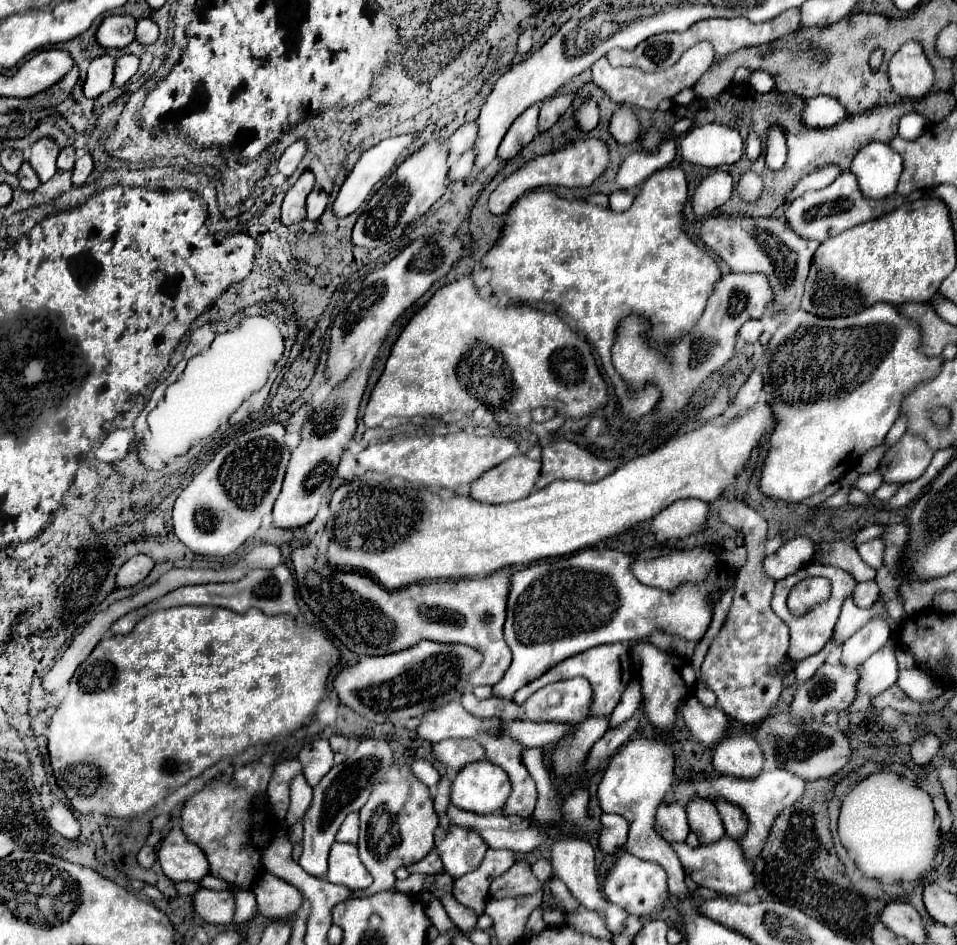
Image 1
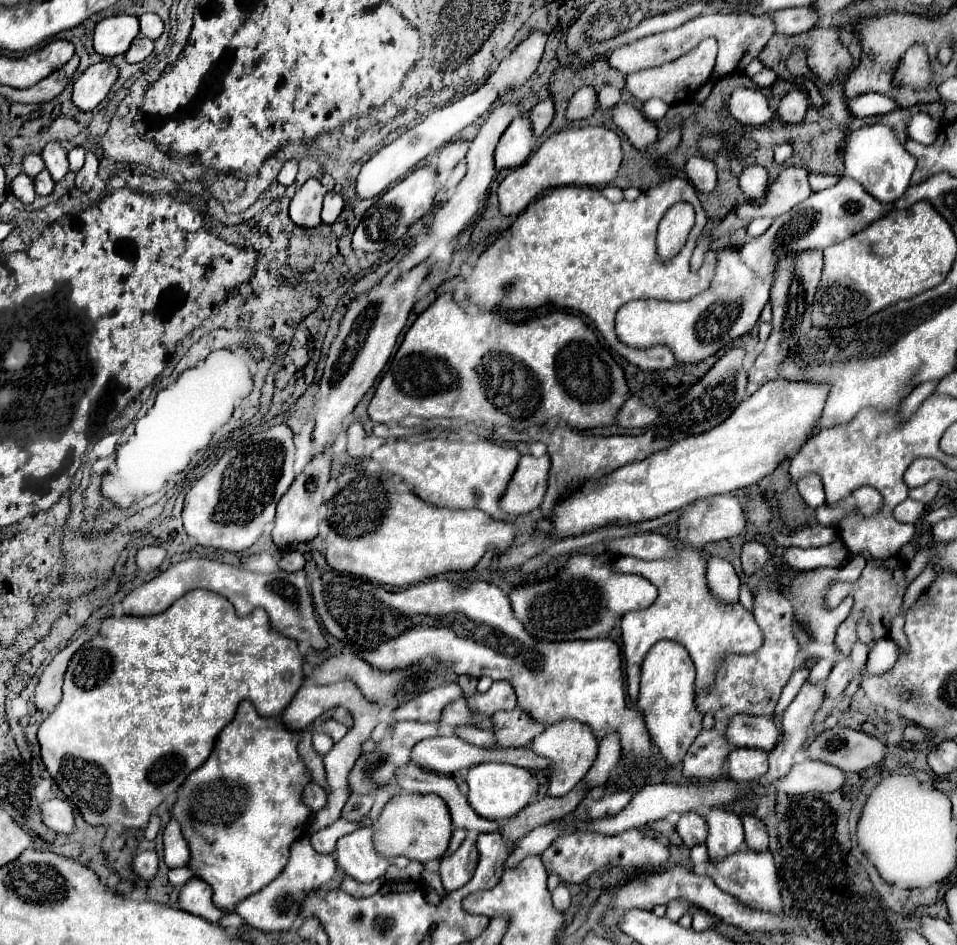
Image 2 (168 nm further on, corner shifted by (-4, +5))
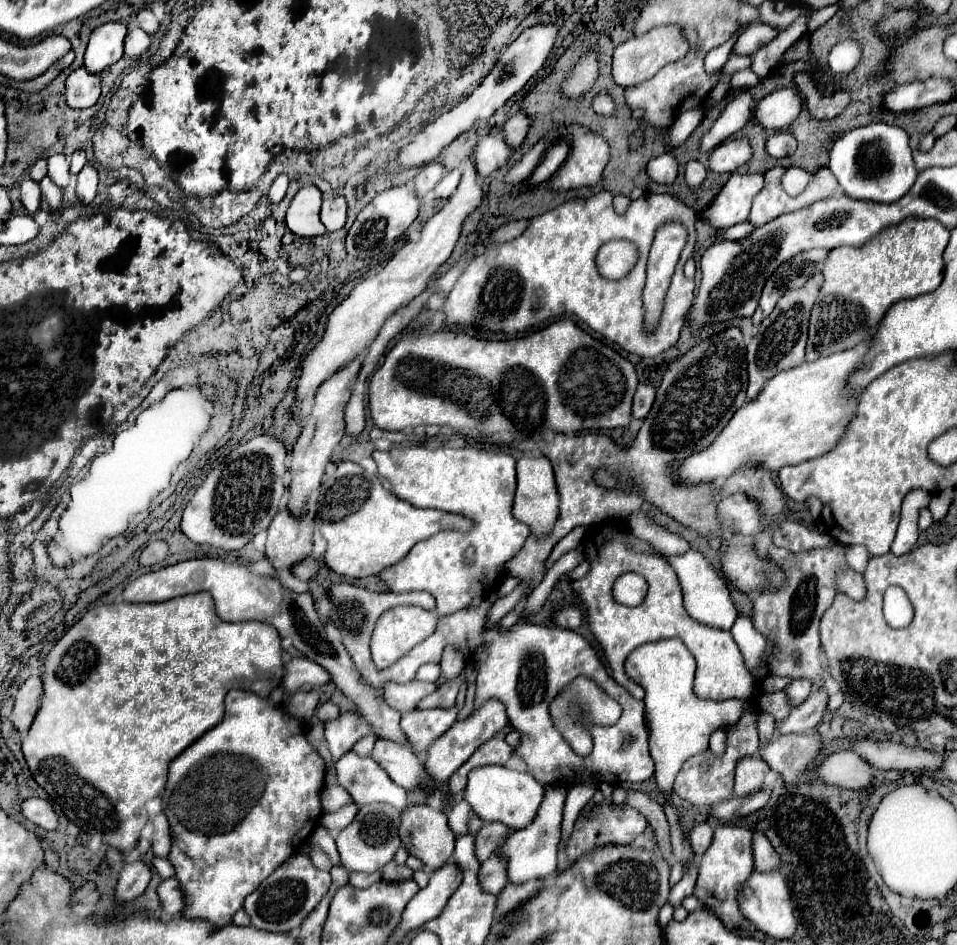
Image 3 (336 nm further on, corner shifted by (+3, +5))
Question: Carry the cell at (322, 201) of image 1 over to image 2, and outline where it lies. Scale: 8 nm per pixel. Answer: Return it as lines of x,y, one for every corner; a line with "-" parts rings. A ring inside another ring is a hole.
328,193
328,195
324,197
322,221
328,223
328,225
334,223
334,221
340,217
342,209
344,209
344,199
342,199
342,195
338,195
338,193

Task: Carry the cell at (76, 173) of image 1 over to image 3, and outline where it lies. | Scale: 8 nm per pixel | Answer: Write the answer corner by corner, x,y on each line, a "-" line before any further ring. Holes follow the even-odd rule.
87,163
87,165
81,169
81,173
77,175
77,181
75,181
75,191
77,191
77,197
79,197
79,201
81,201
83,205
91,203
93,197
97,195
97,183
99,183
97,171
95,171
93,165

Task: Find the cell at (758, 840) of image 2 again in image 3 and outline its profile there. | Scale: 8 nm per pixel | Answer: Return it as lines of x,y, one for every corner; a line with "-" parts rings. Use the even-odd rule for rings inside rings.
753,833
753,845
751,847
753,847
755,869
759,869
759,871
777,869
777,853
763,833

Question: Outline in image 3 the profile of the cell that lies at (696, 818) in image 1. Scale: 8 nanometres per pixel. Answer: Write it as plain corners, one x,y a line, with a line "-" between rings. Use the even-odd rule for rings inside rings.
717,825
713,833
713,841
699,863
699,877
695,887
695,897
711,907
723,921
725,927
735,929
743,915
737,907
737,889
747,881
753,871
753,855
751,855
751,831
737,825

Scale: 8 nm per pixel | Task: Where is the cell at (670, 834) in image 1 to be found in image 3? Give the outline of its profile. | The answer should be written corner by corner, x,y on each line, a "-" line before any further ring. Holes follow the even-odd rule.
697,823
689,831
687,841
689,841
689,845
691,845
691,849
693,849
693,853
695,853
697,859
705,853
705,849
709,847
709,841
711,839
713,839
713,831
711,831
711,827
707,823

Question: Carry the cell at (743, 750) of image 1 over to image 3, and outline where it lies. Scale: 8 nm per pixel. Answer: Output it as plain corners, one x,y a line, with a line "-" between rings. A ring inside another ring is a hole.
743,757
735,765
735,795
753,793
753,789
761,789
769,775
769,765
765,765
759,757

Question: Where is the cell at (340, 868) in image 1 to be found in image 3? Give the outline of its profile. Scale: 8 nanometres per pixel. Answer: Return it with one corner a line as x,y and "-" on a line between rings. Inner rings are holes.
365,805
359,809
355,821
347,825
335,839
337,851
341,855
341,865
353,873
373,873
387,865
395,851
399,849
401,841
397,837
397,823
399,823
399,811
391,805

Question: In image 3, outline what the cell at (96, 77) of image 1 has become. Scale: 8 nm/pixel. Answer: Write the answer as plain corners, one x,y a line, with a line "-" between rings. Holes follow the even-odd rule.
85,67
75,69
67,77
67,105
71,109
85,109
93,107
101,95
101,79
95,73
89,73

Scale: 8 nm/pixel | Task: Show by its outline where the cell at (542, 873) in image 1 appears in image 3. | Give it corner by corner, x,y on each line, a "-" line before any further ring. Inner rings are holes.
597,805
595,807
595,817
593,819
577,819
575,821
575,829
567,841
567,859
569,865
573,865
579,857
583,857
585,853
591,853
593,849
605,847
605,845
631,845
647,827
647,821
643,815
639,815
635,809
627,807
627,805

